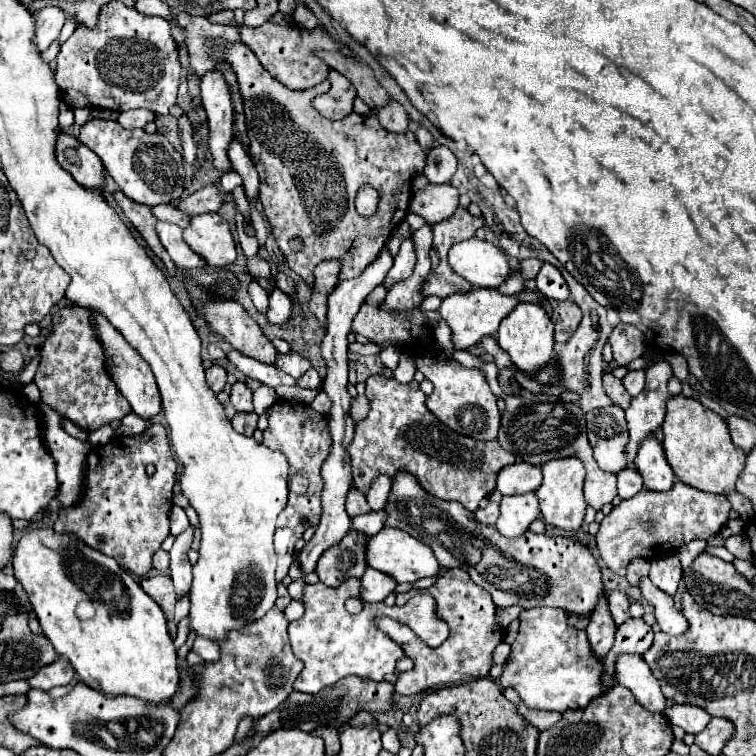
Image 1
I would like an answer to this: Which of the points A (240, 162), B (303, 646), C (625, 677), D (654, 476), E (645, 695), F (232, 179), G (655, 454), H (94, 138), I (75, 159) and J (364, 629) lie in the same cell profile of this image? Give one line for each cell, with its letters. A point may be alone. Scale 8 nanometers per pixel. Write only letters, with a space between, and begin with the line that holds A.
A
B J
C E
D G
F
H
I

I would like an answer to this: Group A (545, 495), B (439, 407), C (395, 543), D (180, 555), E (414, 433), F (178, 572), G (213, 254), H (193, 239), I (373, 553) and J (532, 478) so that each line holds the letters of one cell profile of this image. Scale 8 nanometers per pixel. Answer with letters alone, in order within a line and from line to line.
A
B
C I
D F
E
G H
J

